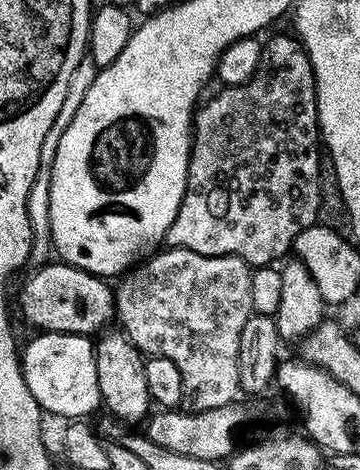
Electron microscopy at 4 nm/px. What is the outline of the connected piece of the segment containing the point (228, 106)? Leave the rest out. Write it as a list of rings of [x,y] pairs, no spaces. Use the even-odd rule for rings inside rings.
[[[293,34],[290,35],[274,35],[270,40],[265,40],[262,56],[258,62],[258,72],[247,83],[241,83],[238,87],[223,86],[219,95],[212,96],[206,104],[203,102],[197,108],[196,118],[192,124],[192,150],[186,174],[186,192],[180,209],[164,236],[165,242],[168,241],[170,247],[183,247],[185,251],[195,251],[201,255],[235,255],[250,264],[251,268],[258,269],[276,262],[285,251],[289,252],[294,246],[294,238],[304,229],[315,226],[319,222],[318,206],[322,203],[322,187],[318,184],[318,178],[322,175],[322,159],[318,156],[320,128],[318,96],[314,89],[314,70],[310,58],[302,47],[302,40]]]

